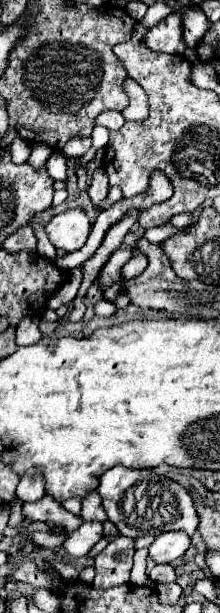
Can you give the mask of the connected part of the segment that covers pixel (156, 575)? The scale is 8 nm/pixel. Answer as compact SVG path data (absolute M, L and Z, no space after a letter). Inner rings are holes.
M155 565L149 571L149 579L153 583L173 583L175 581L175 567L173 565Z

